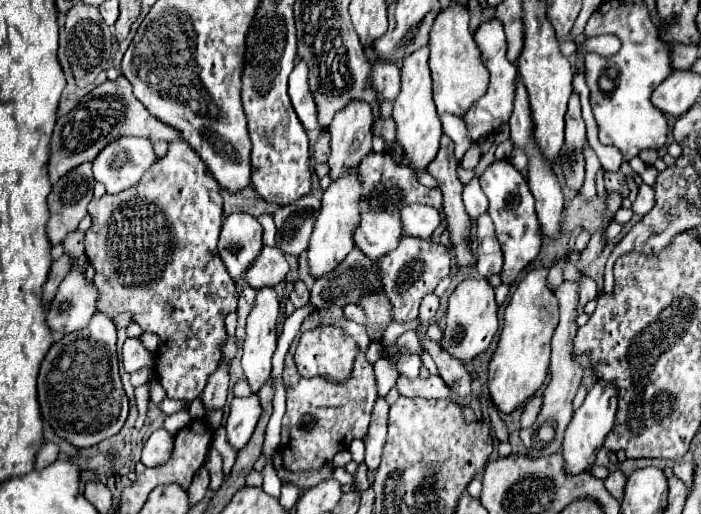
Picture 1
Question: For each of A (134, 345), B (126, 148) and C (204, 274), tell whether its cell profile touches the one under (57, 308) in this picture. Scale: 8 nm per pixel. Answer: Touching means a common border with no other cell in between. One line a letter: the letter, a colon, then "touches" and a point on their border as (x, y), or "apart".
A: apart
B: apart
C: touches (98, 294)

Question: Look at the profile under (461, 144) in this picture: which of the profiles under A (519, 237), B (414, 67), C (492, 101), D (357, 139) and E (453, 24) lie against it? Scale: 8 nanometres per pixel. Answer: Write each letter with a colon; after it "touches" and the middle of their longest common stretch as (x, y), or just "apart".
A: apart
B: touches (441, 124)
C: touches (468, 131)
D: apart
E: touches (452, 114)

